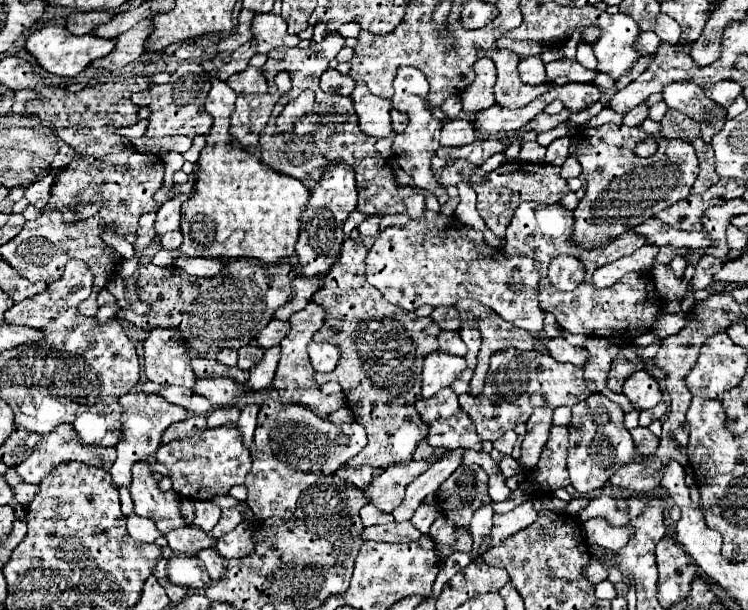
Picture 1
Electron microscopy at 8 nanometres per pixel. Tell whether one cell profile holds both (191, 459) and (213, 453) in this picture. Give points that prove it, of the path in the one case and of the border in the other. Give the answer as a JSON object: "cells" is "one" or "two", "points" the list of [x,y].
{"cells":"one","points":[[208,472]]}

